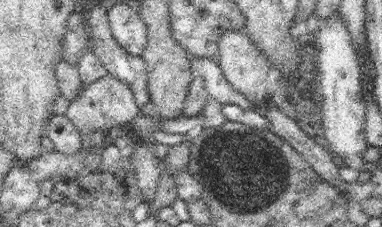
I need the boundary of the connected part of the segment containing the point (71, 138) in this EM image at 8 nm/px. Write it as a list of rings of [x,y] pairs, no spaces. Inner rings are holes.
[[[65,115],[49,117],[49,123],[45,127],[45,137],[53,143],[53,149],[63,155],[75,155],[83,149],[77,127]]]

